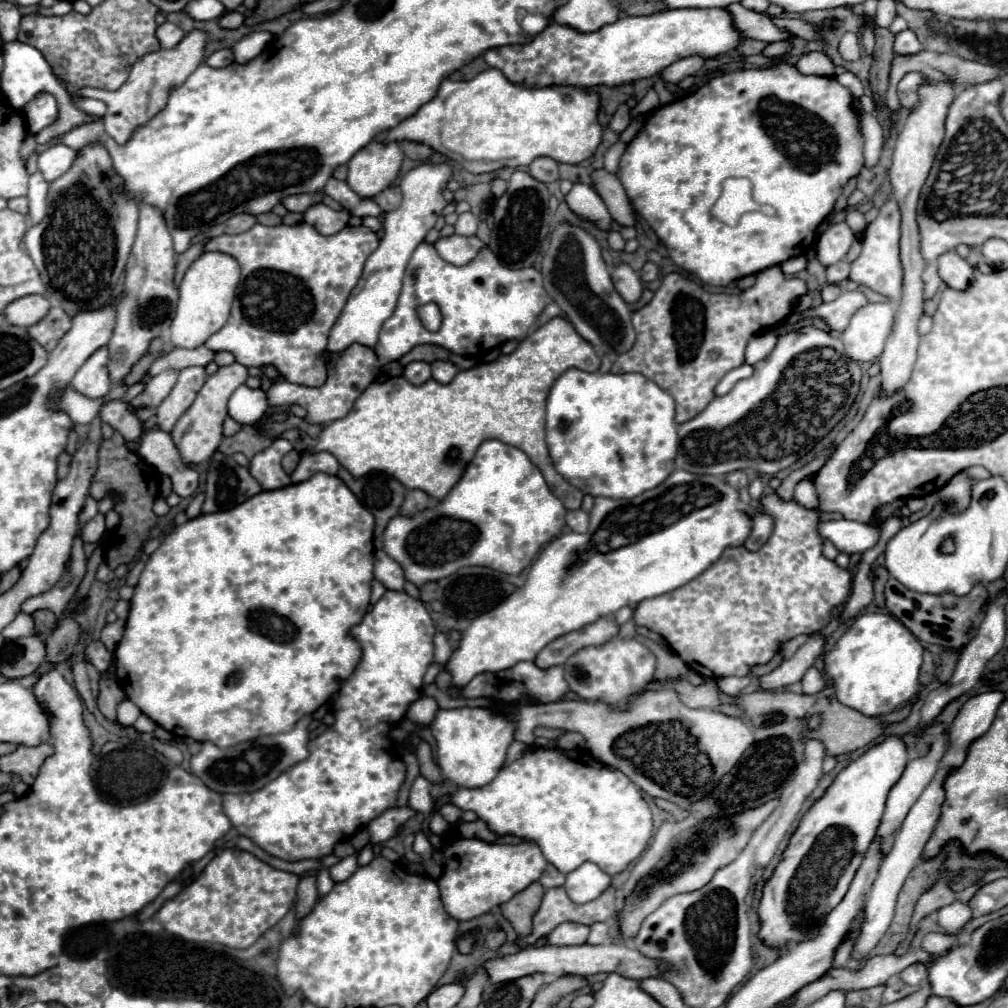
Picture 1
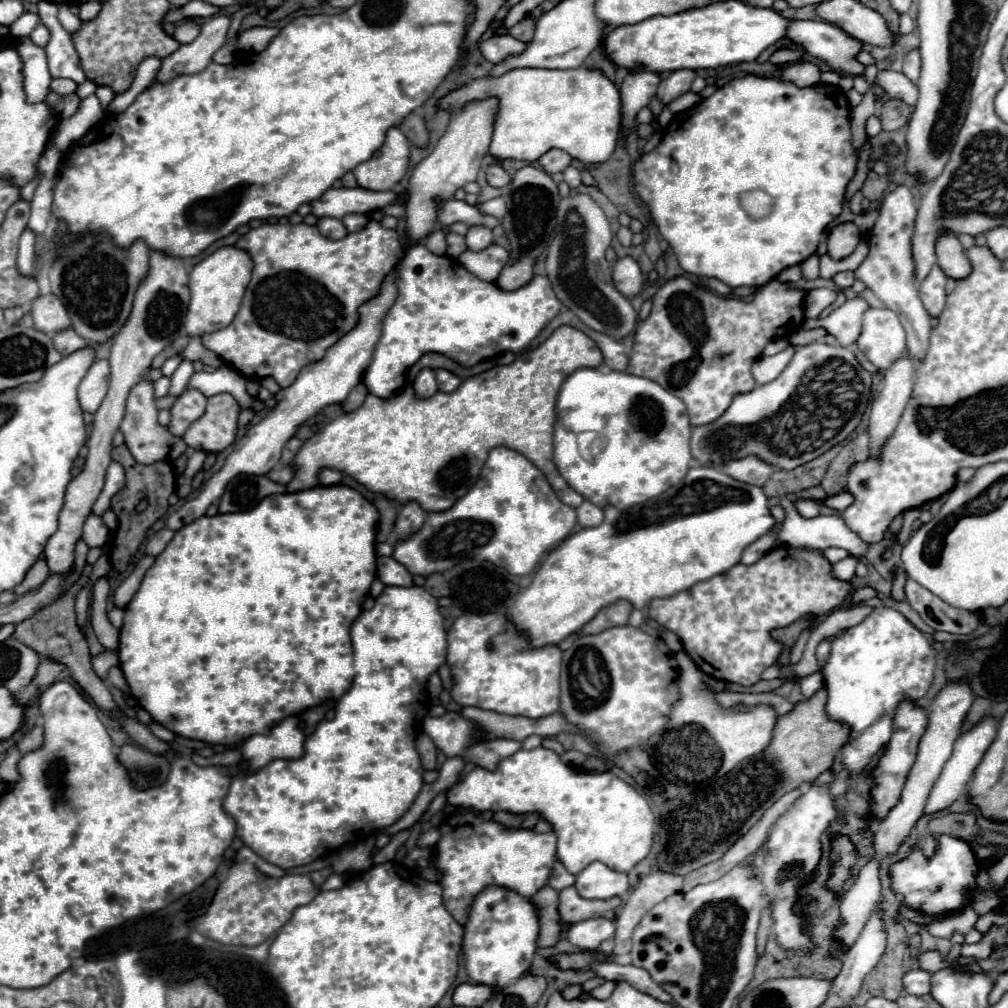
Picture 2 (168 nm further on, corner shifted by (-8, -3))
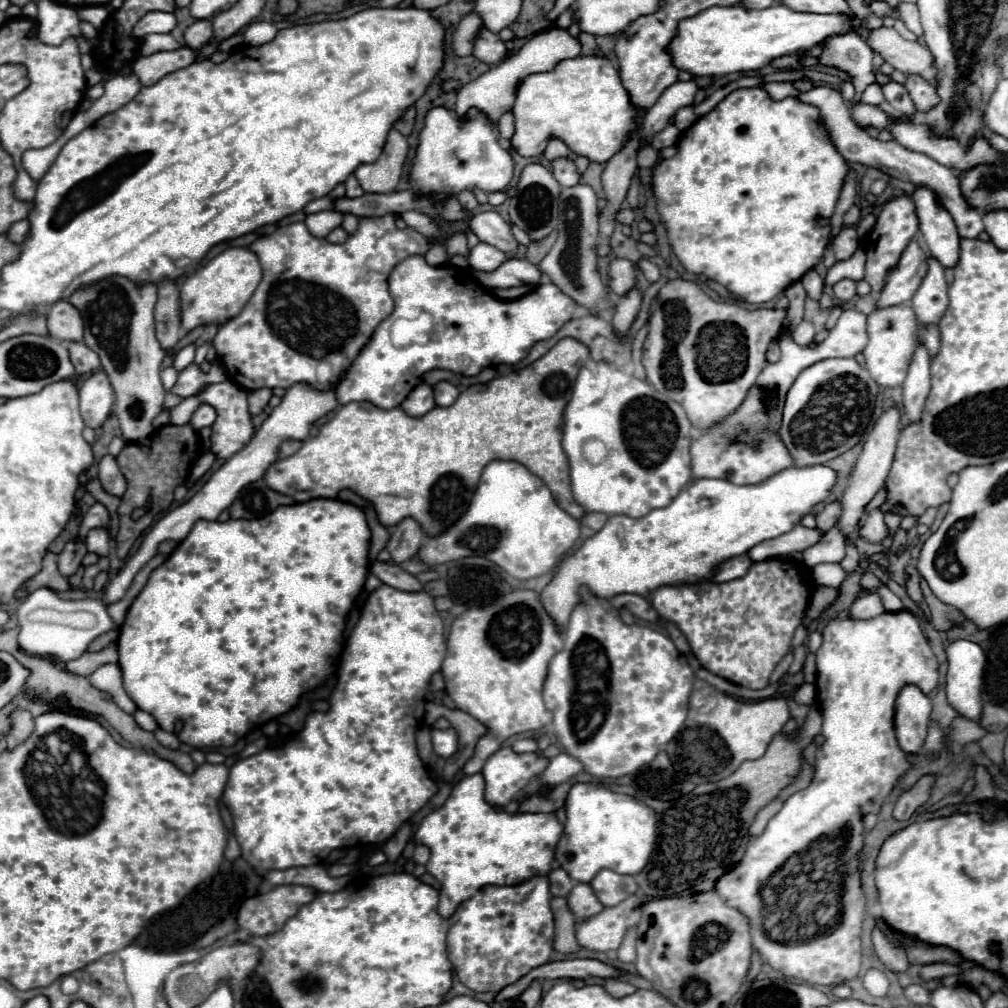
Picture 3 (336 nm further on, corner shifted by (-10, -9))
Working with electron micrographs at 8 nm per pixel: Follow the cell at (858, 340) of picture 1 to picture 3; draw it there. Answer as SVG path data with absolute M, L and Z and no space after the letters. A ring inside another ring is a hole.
M888 306L874 310L868 314L868 336L868 346L862 352L866 358L866 370L880 386L900 386L906 378L906 370L920 338L920 322L914 316L914 310L910 306Z

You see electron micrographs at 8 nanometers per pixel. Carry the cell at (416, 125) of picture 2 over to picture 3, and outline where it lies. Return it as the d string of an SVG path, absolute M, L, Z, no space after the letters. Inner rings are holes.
M408 108L406 114L394 124L394 128L396 128L398 132L402 132L404 136L410 136L410 132L412 132L412 128L414 128L414 120L416 120L416 112L414 112L414 108Z

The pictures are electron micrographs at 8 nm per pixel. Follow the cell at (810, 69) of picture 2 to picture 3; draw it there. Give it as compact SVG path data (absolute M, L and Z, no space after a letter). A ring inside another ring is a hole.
M770 82L770 84L764 84L764 88L774 100L782 100L782 98L800 94L800 90L794 86L794 82Z

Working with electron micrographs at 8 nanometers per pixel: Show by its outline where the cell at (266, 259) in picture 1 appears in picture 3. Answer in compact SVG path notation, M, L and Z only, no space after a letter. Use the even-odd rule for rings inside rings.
M380 216L380 218L360 218L360 226L354 234L348 236L348 240L344 244L330 244L328 240L324 238L316 238L308 232L306 224L304 222L296 222L296 224L290 224L290 226L284 226L284 228L278 228L276 232L268 234L268 236L262 236L258 238L256 242L250 244L250 250L258 256L260 264L262 264L262 282L258 284L256 292L252 294L252 298L248 300L246 308L234 318L234 320L228 320L226 324L220 326L220 330L216 332L214 340L212 340L212 346L216 348L216 354L218 354L218 360L222 362L228 378L242 386L244 390L258 390L258 388L290 388L292 384L296 382L308 382L310 386L318 388L318 390L324 390L328 388L332 382L336 382L354 362L354 358L358 356L358 352L362 350L362 346L366 344L366 340L370 338L370 334L374 332L374 328L386 318L390 316L392 308L394 308L394 302L392 302L392 296L388 292L388 276L390 272L394 270L396 264L400 264L404 258L412 256L412 254L426 254L428 250L428 240L416 232L414 228L404 228L404 230L398 230L396 224L394 224L394 216Z

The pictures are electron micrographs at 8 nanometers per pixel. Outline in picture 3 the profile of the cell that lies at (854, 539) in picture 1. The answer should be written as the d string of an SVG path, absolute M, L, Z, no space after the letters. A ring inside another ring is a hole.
M796 524L790 532L754 546L748 554L754 562L762 562L762 560L786 556L786 554L792 554L792 552L804 552L810 546L818 544L822 540L822 536L824 534L818 528L806 528L802 524Z

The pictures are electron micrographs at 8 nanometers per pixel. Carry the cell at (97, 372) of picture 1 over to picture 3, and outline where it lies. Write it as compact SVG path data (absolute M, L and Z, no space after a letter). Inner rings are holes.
M104 370L92 372L80 386L80 414L90 428L100 428L114 404L114 388Z

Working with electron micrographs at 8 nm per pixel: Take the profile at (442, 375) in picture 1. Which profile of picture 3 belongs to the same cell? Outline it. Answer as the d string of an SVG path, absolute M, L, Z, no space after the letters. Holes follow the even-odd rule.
M438 382L434 386L434 398L436 398L436 406L450 406L458 398L458 388L450 382Z

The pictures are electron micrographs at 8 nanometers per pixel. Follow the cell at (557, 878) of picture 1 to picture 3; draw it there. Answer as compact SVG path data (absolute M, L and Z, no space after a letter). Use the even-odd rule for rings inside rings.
M556 868L548 874L548 882L550 882L550 892L552 896L568 896L570 890L574 888L574 880L562 870Z

